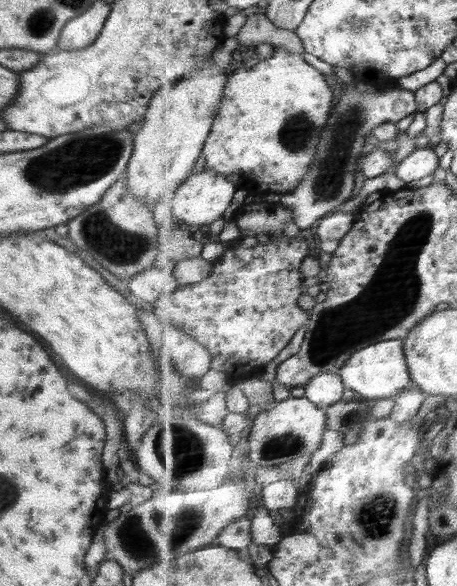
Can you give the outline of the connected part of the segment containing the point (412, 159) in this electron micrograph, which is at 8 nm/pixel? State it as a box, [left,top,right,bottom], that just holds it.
[392,148,441,183]

